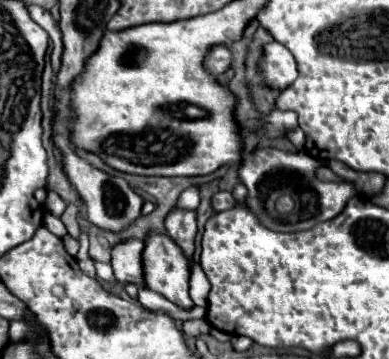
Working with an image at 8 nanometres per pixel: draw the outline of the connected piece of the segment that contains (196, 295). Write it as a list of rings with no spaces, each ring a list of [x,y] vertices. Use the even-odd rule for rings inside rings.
[[[192,265],[192,275],[190,275],[189,294],[195,305],[206,307],[208,304],[208,294],[210,283],[202,271],[200,265]]]

